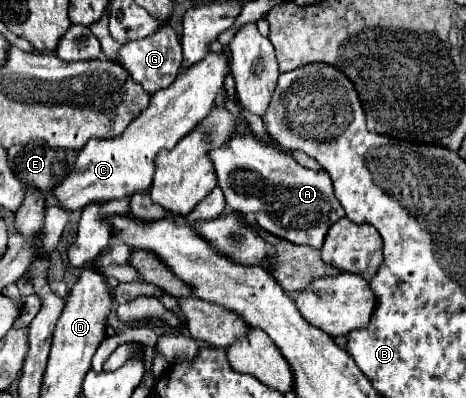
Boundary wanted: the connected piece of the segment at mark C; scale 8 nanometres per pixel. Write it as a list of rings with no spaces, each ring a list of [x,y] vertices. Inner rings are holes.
[[[226,53],[222,55],[206,55],[196,67],[188,71],[180,71],[172,87],[158,91],[150,99],[150,107],[140,113],[128,129],[116,139],[90,139],[86,147],[78,153],[76,165],[70,171],[68,179],[56,187],[54,197],[60,207],[68,211],[84,209],[88,203],[104,203],[110,199],[120,199],[132,193],[146,191],[152,183],[154,175],[154,159],[160,149],[172,149],[186,133],[194,129],[200,119],[208,115],[214,105],[216,93],[224,85],[228,69]]]

